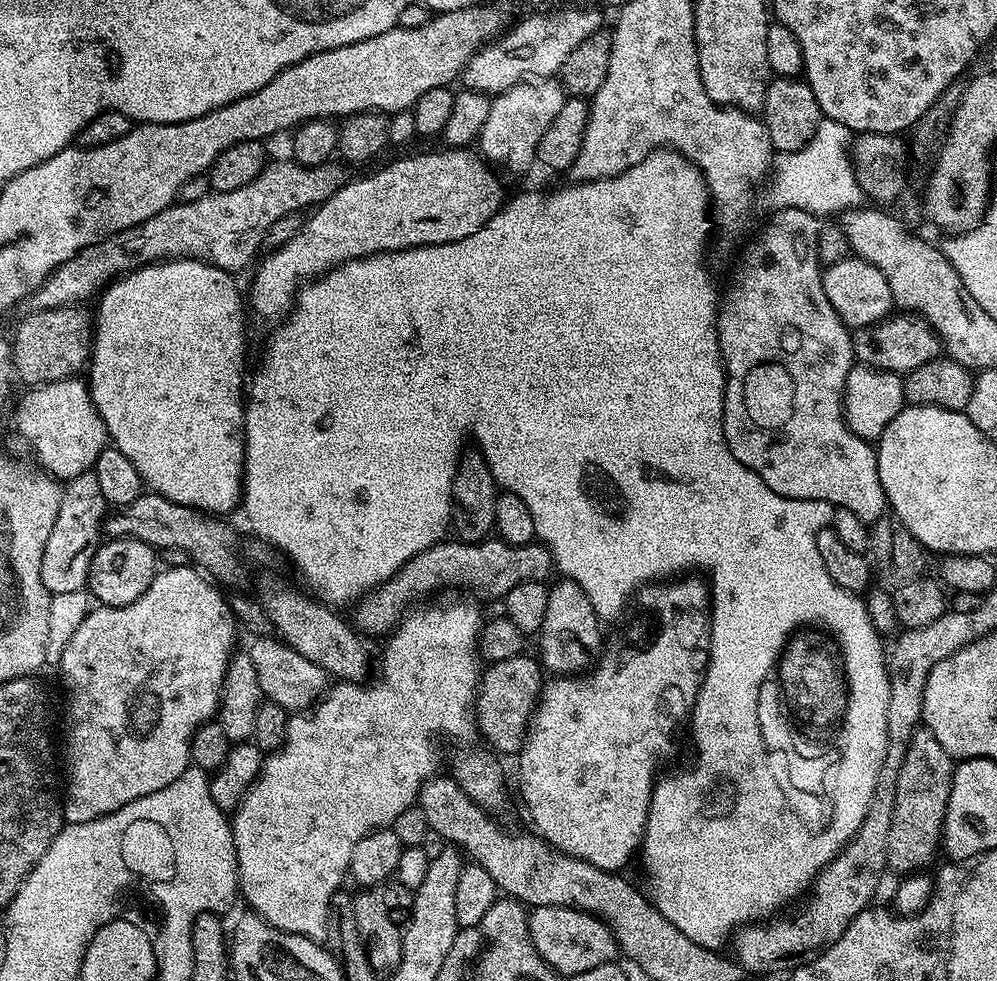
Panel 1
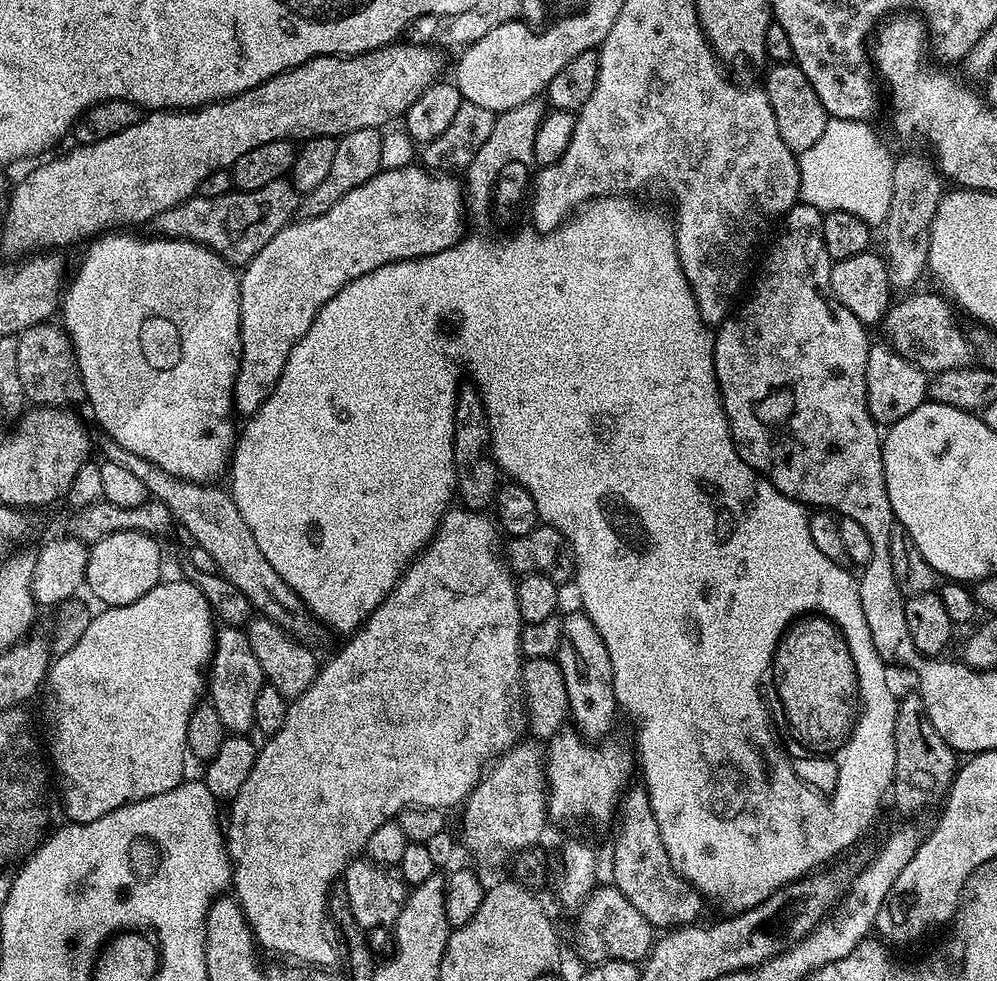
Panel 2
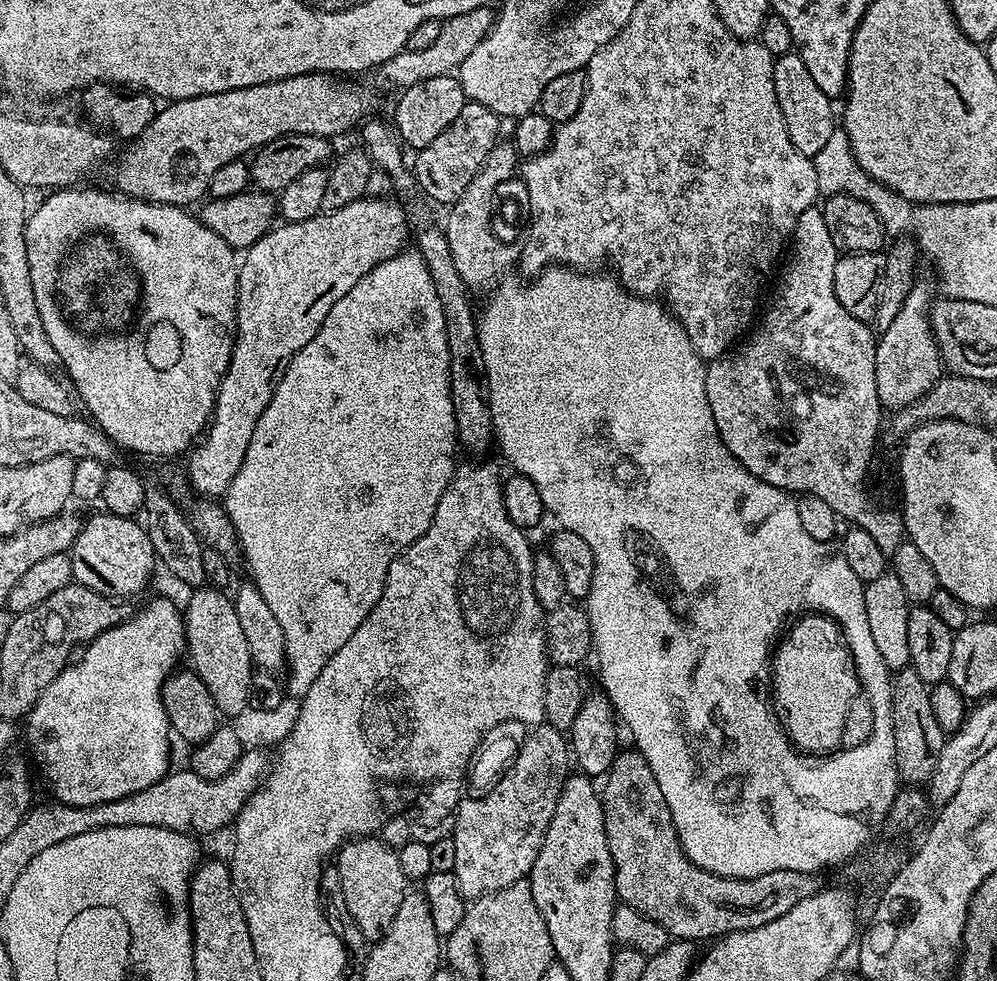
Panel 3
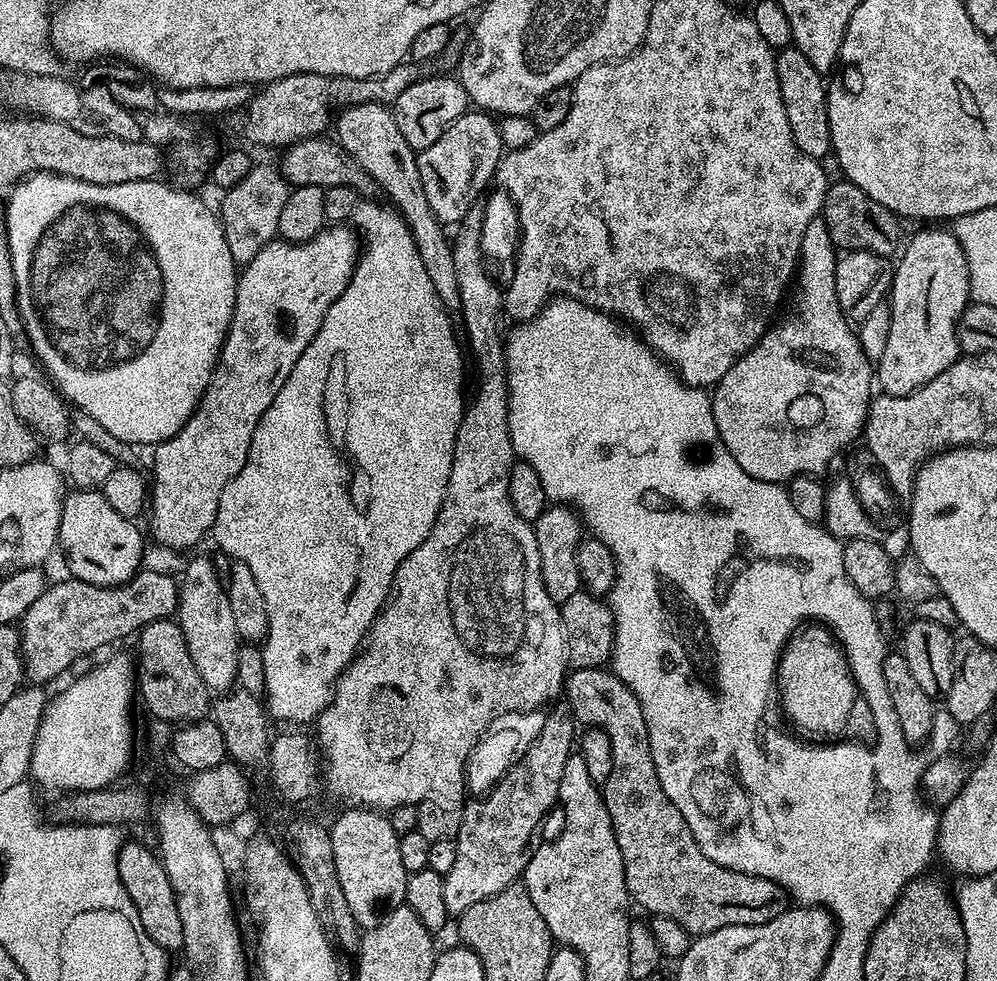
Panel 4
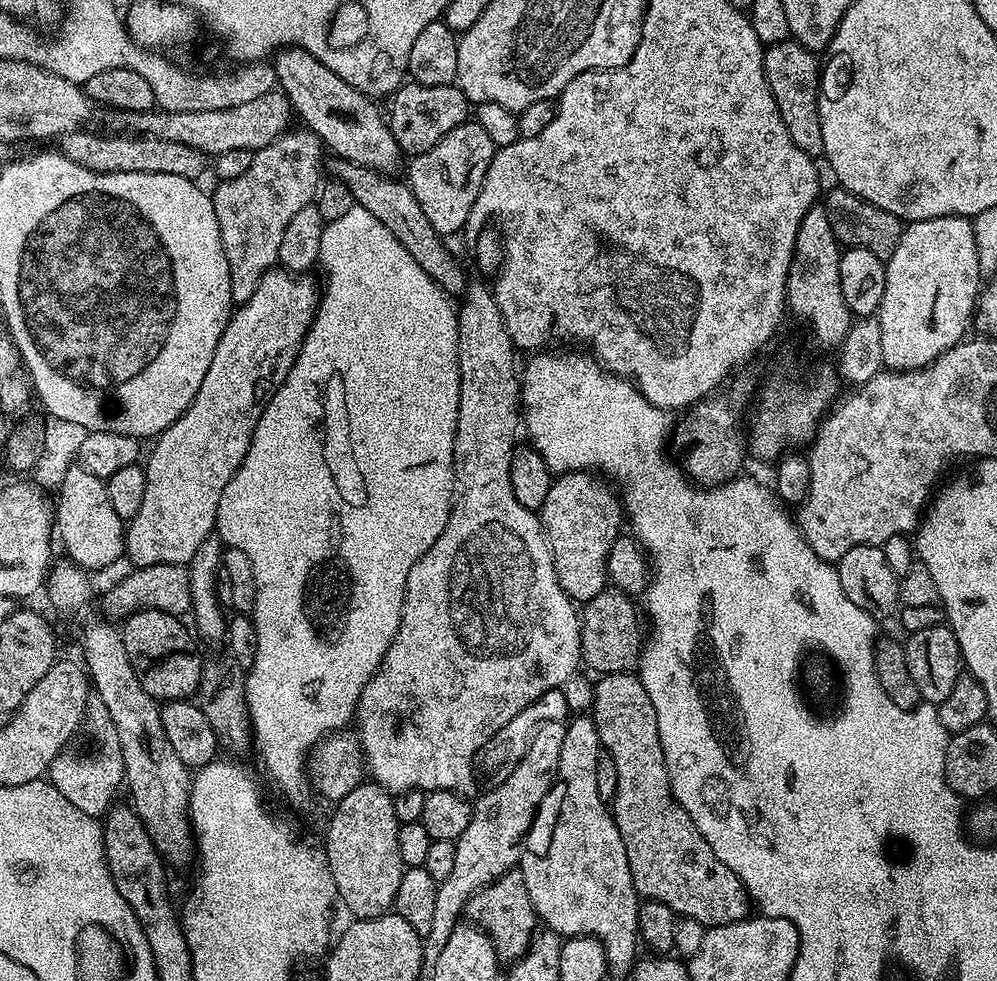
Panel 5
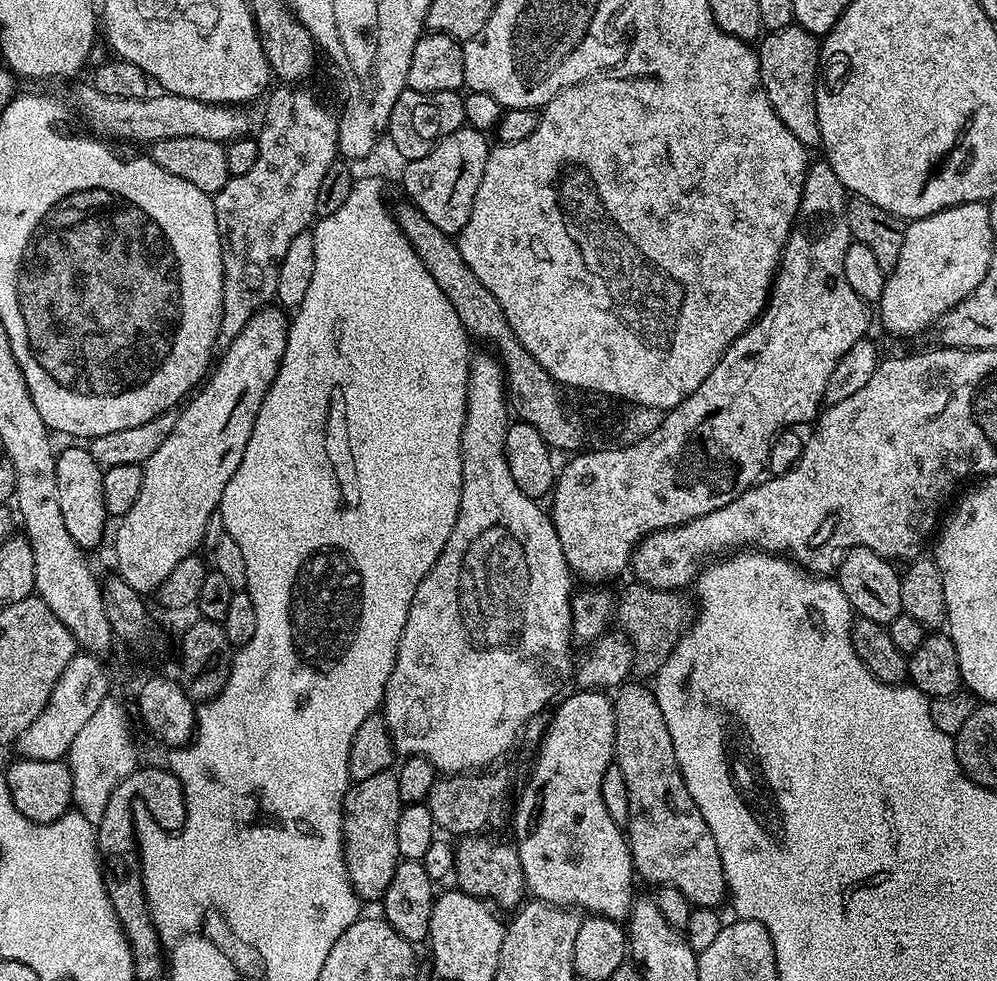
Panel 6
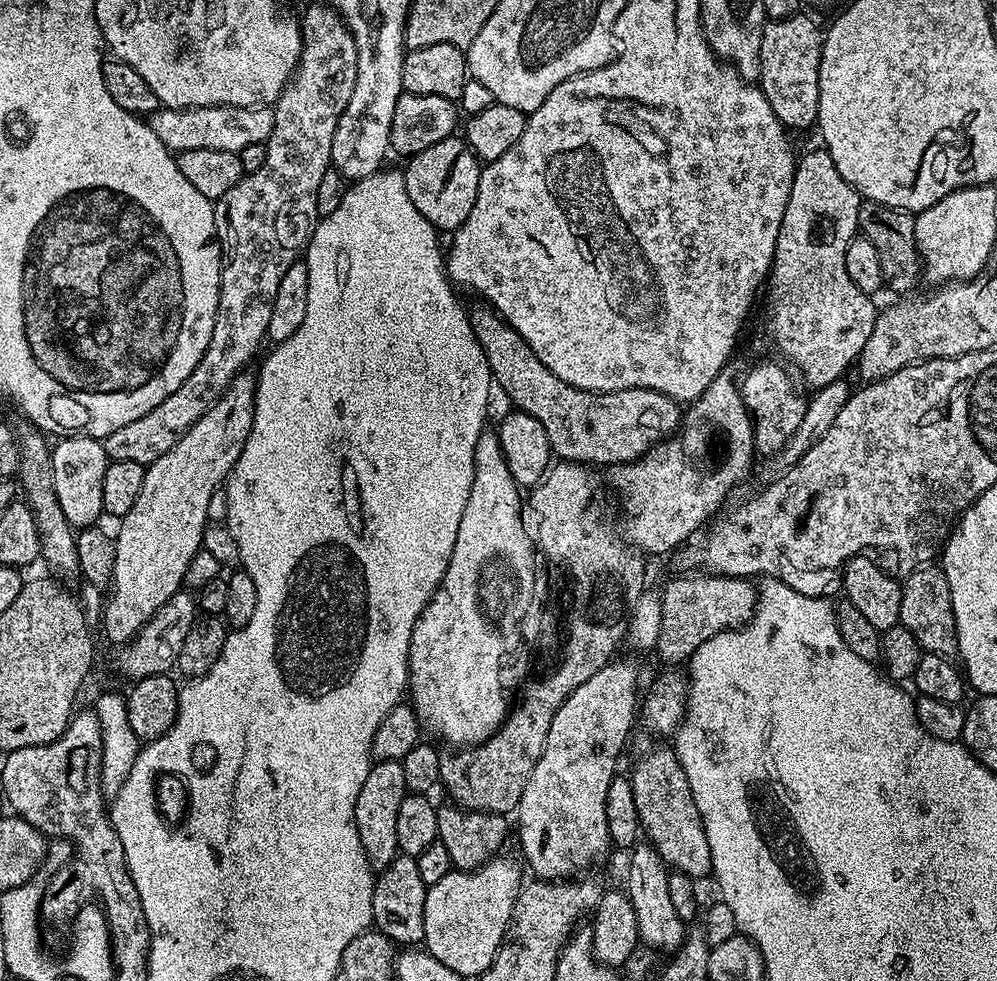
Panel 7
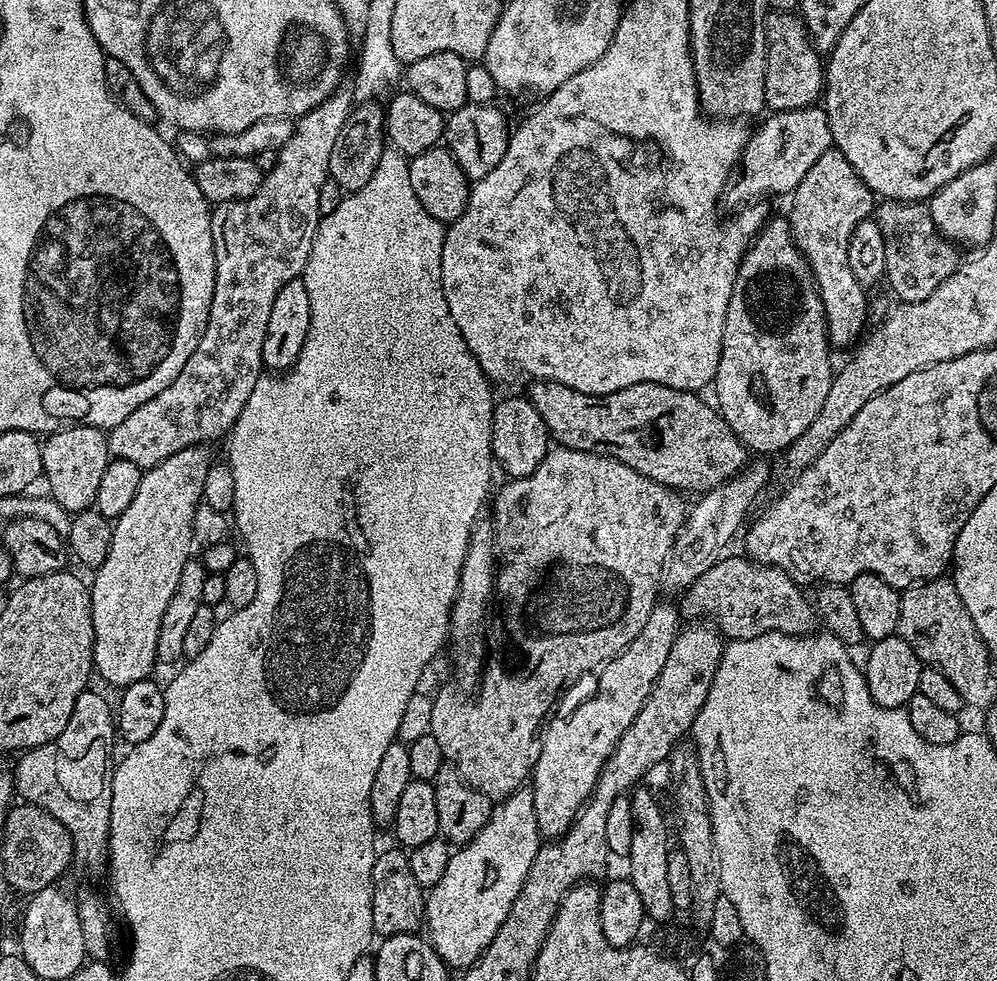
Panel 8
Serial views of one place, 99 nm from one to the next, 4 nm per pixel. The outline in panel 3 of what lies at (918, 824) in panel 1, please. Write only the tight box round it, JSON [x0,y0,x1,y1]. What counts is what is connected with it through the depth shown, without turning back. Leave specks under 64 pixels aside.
[890,666,946,785]

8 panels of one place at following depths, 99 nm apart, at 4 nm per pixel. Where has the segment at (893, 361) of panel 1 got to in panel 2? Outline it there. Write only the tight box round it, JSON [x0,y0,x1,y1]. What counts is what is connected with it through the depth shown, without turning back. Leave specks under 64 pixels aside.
[882,291,974,374]

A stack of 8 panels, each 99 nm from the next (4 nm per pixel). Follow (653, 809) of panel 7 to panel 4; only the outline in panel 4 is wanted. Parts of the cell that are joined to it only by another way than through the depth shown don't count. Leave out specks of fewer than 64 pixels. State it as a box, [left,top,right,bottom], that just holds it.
[562,666,790,938]

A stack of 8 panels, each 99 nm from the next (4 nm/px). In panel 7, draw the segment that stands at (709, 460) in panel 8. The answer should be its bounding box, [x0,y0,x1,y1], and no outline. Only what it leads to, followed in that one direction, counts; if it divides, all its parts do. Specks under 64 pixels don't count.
[471,306,682,466]

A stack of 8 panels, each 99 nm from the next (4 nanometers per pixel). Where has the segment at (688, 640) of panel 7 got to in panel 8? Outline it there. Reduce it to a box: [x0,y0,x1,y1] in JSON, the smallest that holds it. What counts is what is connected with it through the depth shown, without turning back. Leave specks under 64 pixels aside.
[683,554,818,641]

